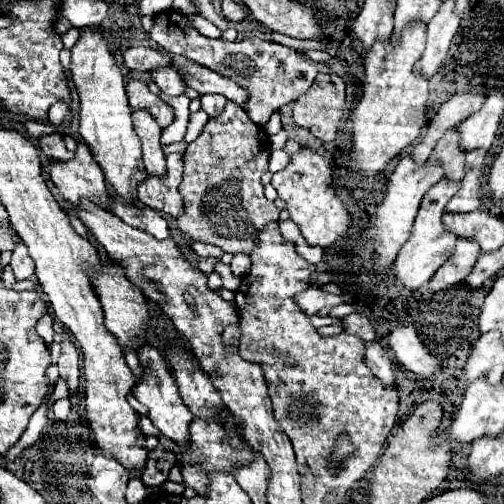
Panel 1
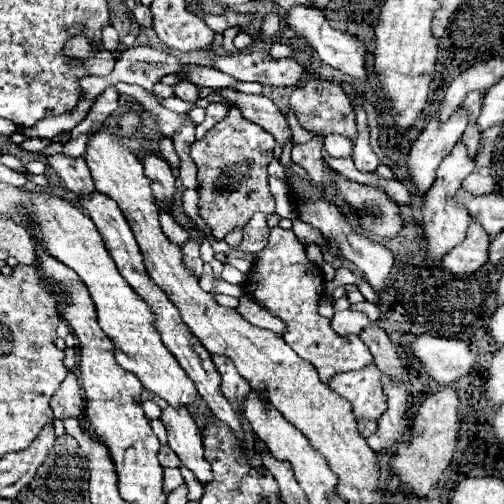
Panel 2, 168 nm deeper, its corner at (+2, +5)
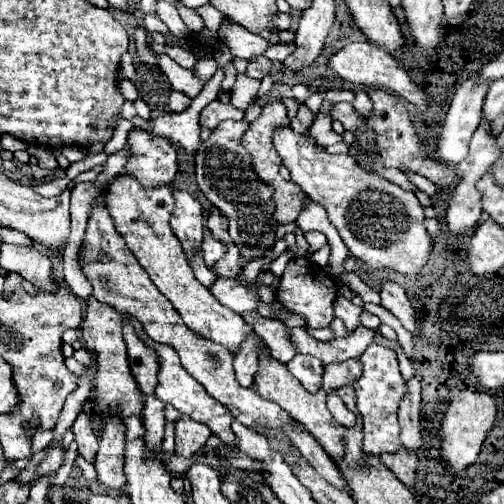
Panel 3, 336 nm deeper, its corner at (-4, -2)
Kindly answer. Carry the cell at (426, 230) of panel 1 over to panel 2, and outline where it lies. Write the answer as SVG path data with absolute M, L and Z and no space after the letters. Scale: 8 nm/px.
M458 142L454 146L454 150L446 156L446 160L442 160L440 168L438 168L438 176L436 182L432 184L432 188L426 192L424 198L424 234L428 238L428 250L426 250L426 258L432 260L442 260L446 256L446 252L450 252L454 246L458 246L462 242L462 236L466 234L466 228L470 224L470 216L466 206L462 206L460 202L456 202L454 194L456 190L462 186L464 178L474 170L474 160L468 156L466 152L466 144Z

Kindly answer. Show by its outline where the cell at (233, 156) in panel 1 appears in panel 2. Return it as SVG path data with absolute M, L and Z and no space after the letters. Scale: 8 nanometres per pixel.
M230 108L222 122L218 122L202 140L194 142L192 160L198 164L198 180L202 180L202 188L198 188L200 214L212 228L214 238L222 240L234 226L244 228L258 210L274 212L274 196L266 172L274 146L274 138L246 120L238 108Z

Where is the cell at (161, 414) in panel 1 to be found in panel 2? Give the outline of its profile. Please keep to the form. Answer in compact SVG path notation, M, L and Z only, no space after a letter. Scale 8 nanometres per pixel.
M164 408L162 414L164 416L160 416L160 420L168 432L168 446L176 452L182 466L192 470L202 486L212 482L212 470L204 458L202 434L190 412L186 408Z

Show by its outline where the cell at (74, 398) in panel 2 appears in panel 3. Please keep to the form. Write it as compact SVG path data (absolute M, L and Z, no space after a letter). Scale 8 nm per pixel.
M82 409L72 425L72 433L74 433L74 441L78 443L78 451L90 461L94 463L94 455L98 451L98 439L90 427L90 415Z

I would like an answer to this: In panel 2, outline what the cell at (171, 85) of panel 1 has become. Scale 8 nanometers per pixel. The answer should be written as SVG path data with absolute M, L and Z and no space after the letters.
M188 80L186 82L180 82L174 86L174 94L186 102L196 102L200 98L200 88L196 84L190 84Z

